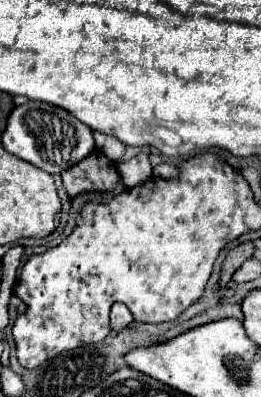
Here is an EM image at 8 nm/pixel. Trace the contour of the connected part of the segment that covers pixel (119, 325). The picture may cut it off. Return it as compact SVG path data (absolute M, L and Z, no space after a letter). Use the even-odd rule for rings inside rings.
M114 303L110 309L110 327L111 329L124 329L132 321L130 311L124 307L123 303Z

